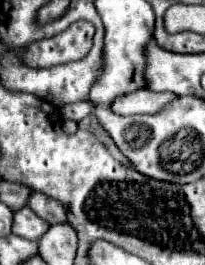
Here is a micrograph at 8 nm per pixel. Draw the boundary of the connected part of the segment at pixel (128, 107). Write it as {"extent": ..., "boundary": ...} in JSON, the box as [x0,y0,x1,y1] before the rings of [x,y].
{"extent":[110,88,176,116],"boundary":[[[140,88],[136,92],[116,98],[116,102],[110,108],[114,114],[122,114],[122,116],[152,114],[152,112],[162,110],[172,98],[176,98],[176,96],[174,94],[152,94],[146,88]]]}

